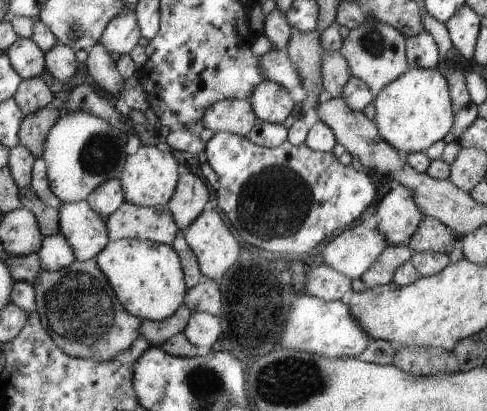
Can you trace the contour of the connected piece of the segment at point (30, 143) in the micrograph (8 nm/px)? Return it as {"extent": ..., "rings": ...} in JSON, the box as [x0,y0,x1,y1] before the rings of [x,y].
{"extent":[19,106,62,160],"rings":[[[46,106],[40,108],[39,112],[28,114],[23,120],[22,128],[19,130],[19,144],[24,144],[24,147],[34,156],[35,160],[43,156],[48,132],[60,120],[61,114],[62,112],[56,108]]]}

